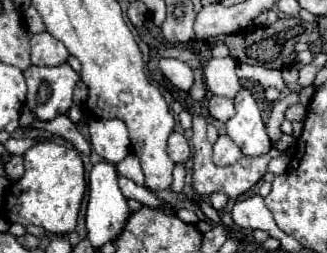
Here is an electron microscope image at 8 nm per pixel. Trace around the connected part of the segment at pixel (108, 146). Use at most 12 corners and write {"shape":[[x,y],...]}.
{"shape":[[91,119],[93,151],[113,165],[131,151],[121,119]]}

